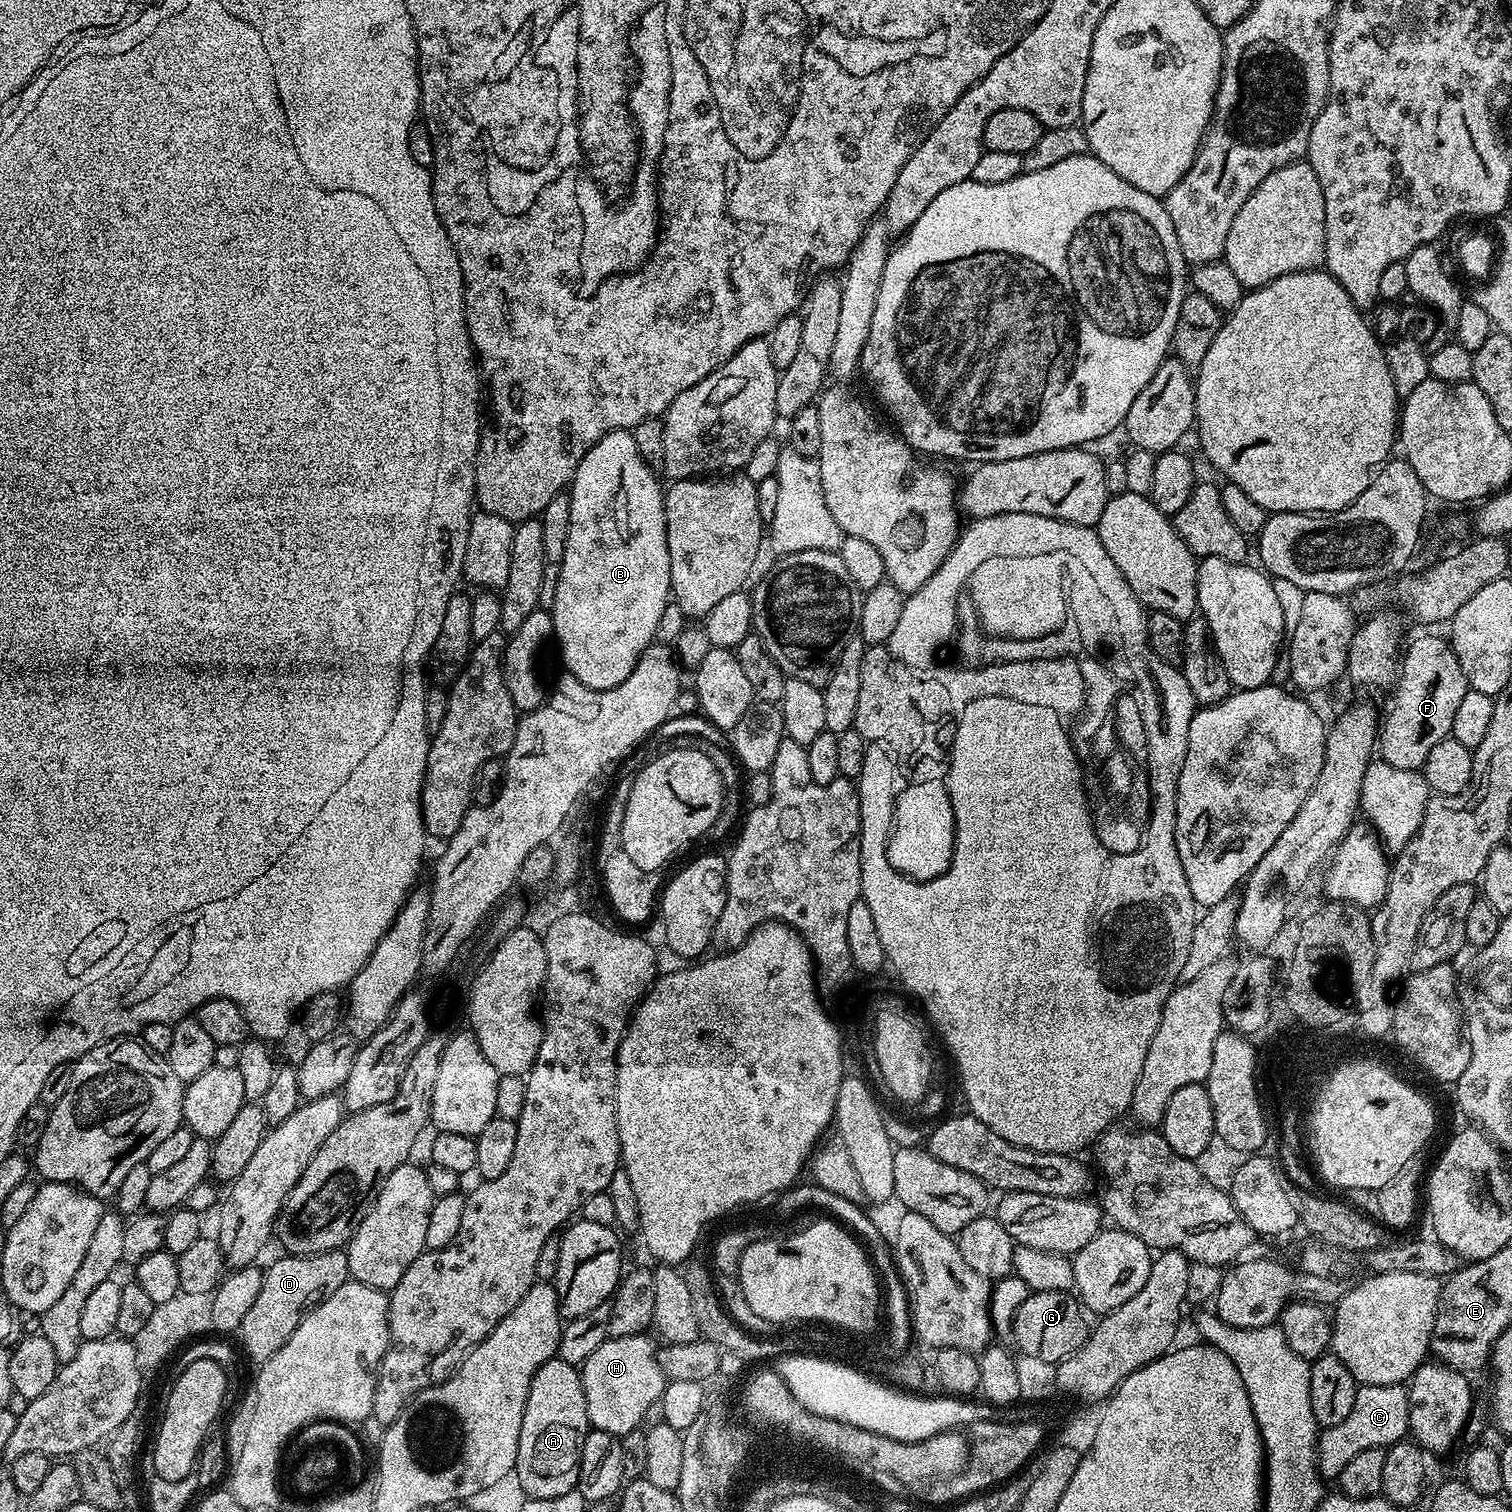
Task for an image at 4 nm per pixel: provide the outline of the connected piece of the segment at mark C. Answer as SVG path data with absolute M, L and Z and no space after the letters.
M1366 1384L1357 1387L1354 1406L1350 1414L1338 1426L1323 1429L1316 1437L1316 1467L1320 1469L1325 1481L1335 1481L1342 1474L1344 1467L1349 1464L1362 1450L1371 1448L1389 1449L1394 1444L1409 1435L1408 1419L1408 1389L1404 1384L1390 1386L1374 1386Z

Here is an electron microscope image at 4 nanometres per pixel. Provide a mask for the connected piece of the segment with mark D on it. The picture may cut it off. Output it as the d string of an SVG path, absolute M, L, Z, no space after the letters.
M344 1250L313 1256L285 1254L278 1258L278 1262L274 1262L274 1266L265 1268L262 1290L246 1318L242 1318L238 1333L240 1344L245 1354L253 1360L253 1365L259 1366L274 1358L274 1354L286 1346L290 1334L298 1330L304 1317L323 1300L330 1298L330 1294L334 1294L334 1290L338 1290L338 1286L345 1284L348 1279L348 1254Z

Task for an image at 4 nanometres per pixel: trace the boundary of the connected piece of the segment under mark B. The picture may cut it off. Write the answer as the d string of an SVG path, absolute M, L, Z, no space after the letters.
M619 428L610 434L606 434L589 450L582 458L582 462L576 468L576 473L570 485L570 526L566 534L566 550L562 554L560 563L560 577L556 593L552 596L550 611L552 614L553 639L558 644L560 656L565 666L563 668L588 689L612 689L620 685L633 672L634 666L640 660L641 654L648 645L655 641L658 621L662 618L662 610L670 603L672 587L670 586L670 550L666 542L666 514L664 513L665 489L655 480L653 469L638 454L638 446L634 442L631 431L627 428Z

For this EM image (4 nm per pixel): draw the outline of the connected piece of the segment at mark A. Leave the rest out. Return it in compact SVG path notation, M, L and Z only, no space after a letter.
M559 1358L547 1360L530 1382L522 1430L518 1434L514 1478L522 1484L528 1498L558 1498L575 1489L582 1446L589 1431L580 1368Z

